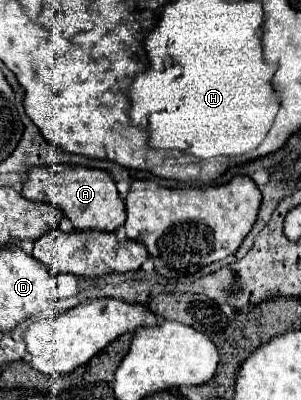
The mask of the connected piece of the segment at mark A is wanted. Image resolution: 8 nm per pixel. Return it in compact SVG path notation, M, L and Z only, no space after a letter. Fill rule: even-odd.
M79 165L57 167L33 167L27 173L21 195L29 201L49 203L57 207L67 219L71 219L77 231L107 231L113 233L125 223L125 203L117 193L115 181L107 171L87 169Z

